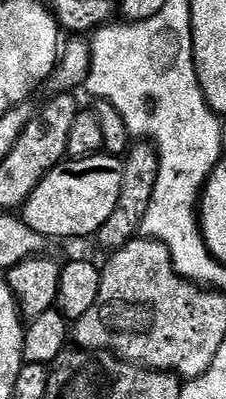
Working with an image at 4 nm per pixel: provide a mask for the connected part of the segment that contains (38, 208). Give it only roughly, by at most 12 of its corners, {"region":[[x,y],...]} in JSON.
{"region":[[107,154],[69,159],[22,218],[52,236],[95,237],[117,183]]}

